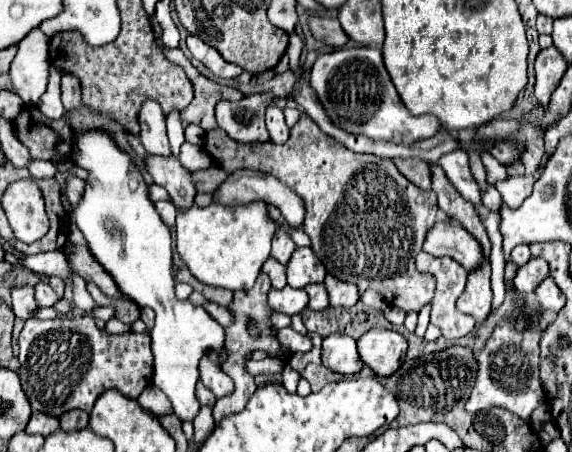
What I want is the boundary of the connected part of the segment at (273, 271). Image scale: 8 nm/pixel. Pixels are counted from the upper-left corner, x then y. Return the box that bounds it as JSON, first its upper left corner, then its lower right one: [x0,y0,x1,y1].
[263,258,287,290]

